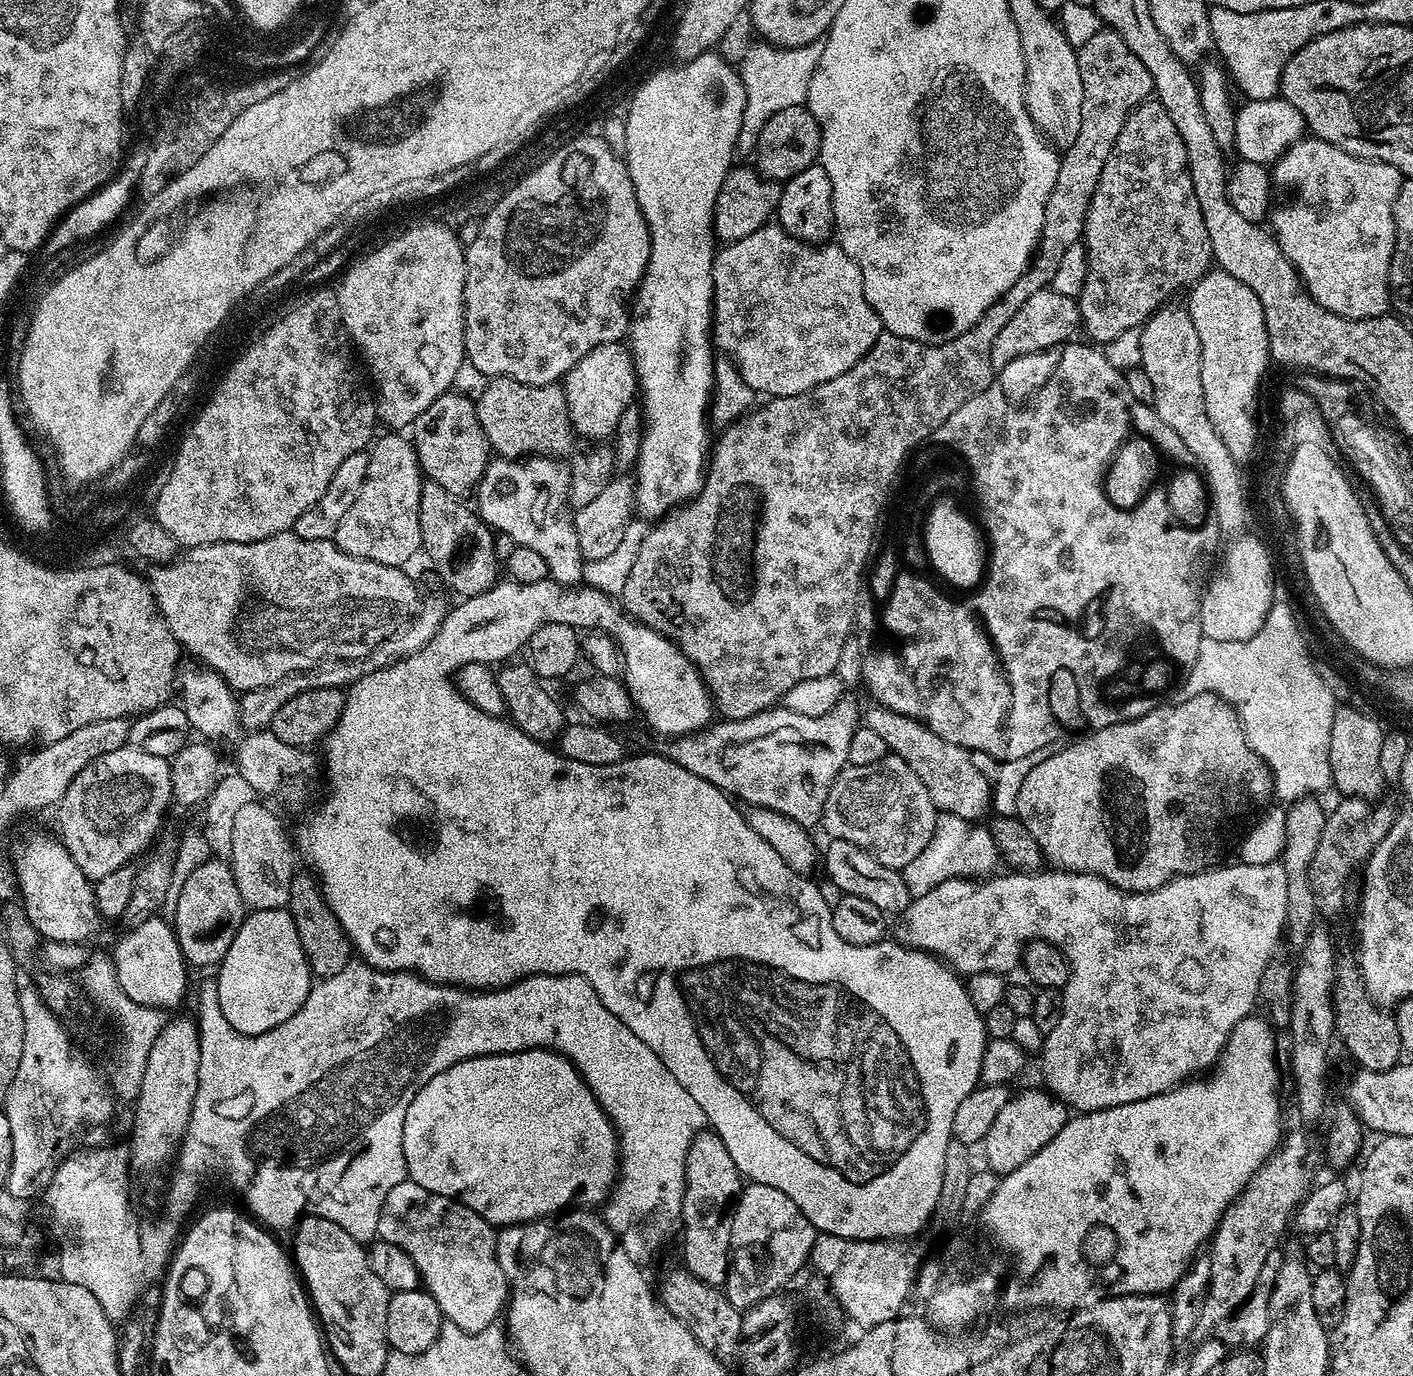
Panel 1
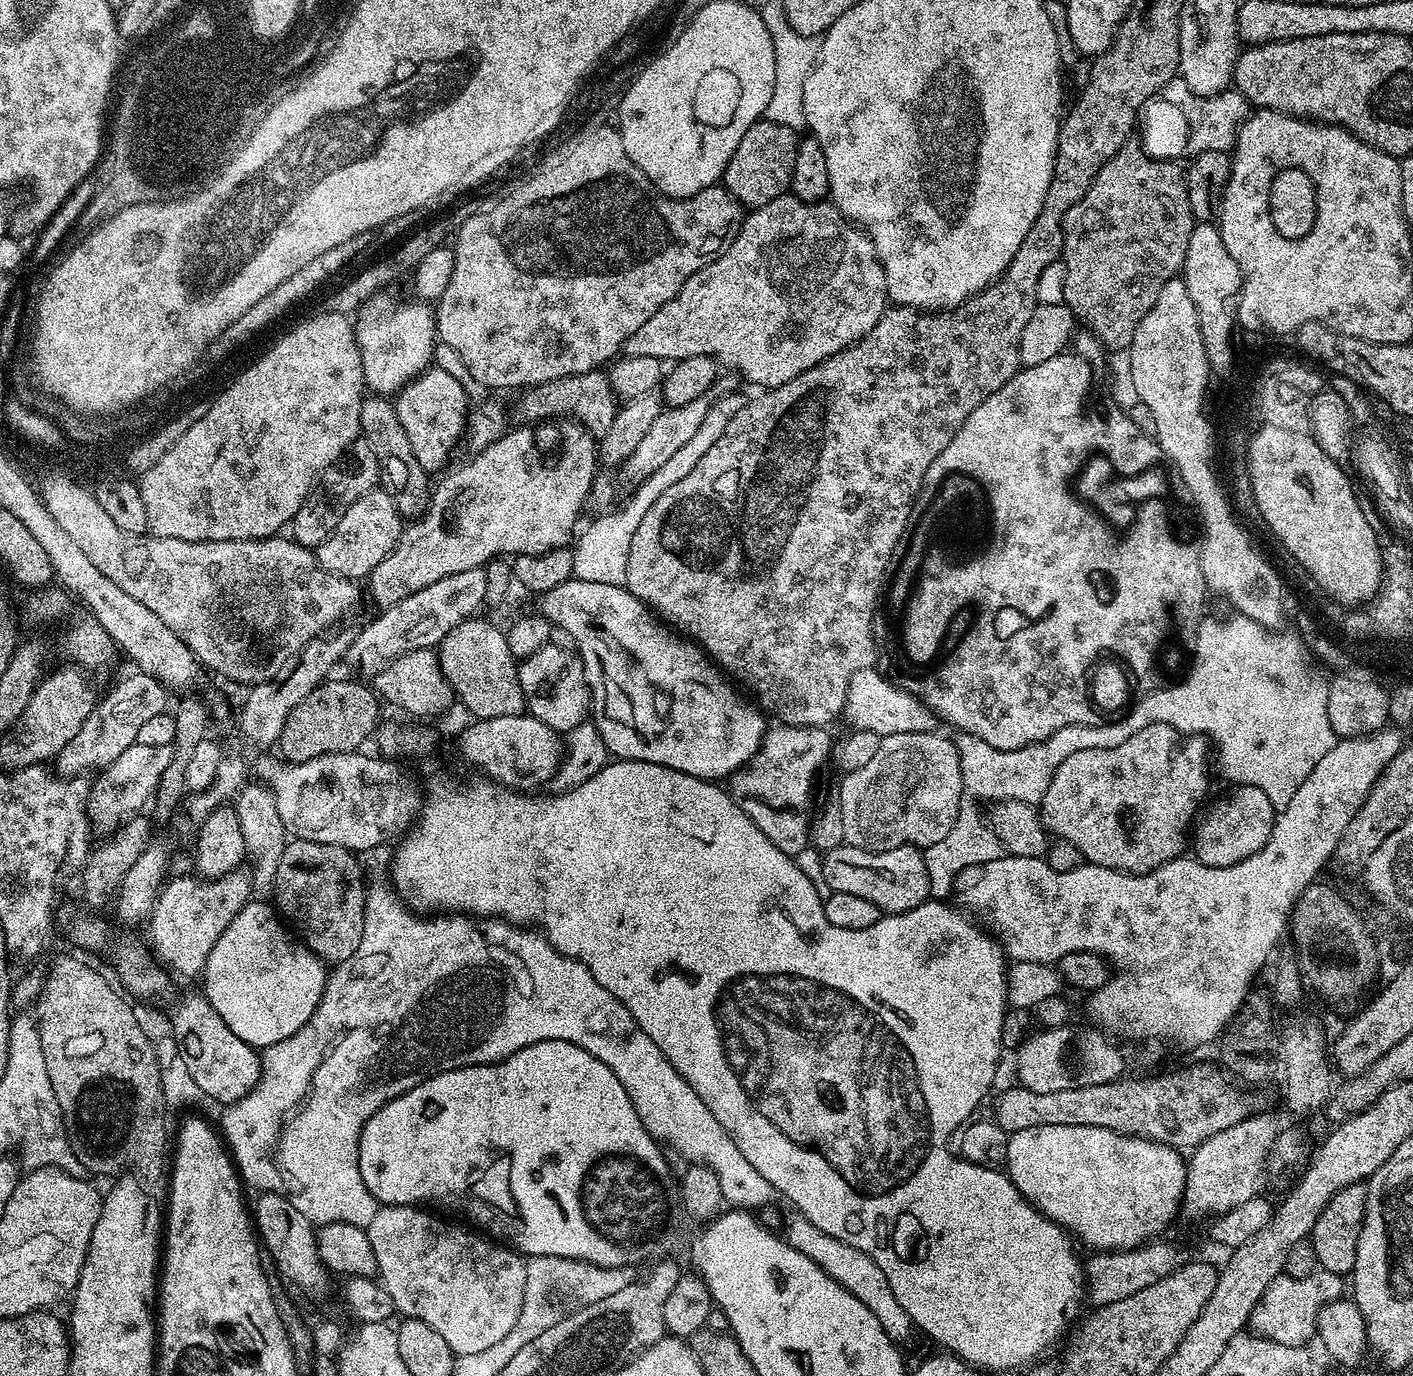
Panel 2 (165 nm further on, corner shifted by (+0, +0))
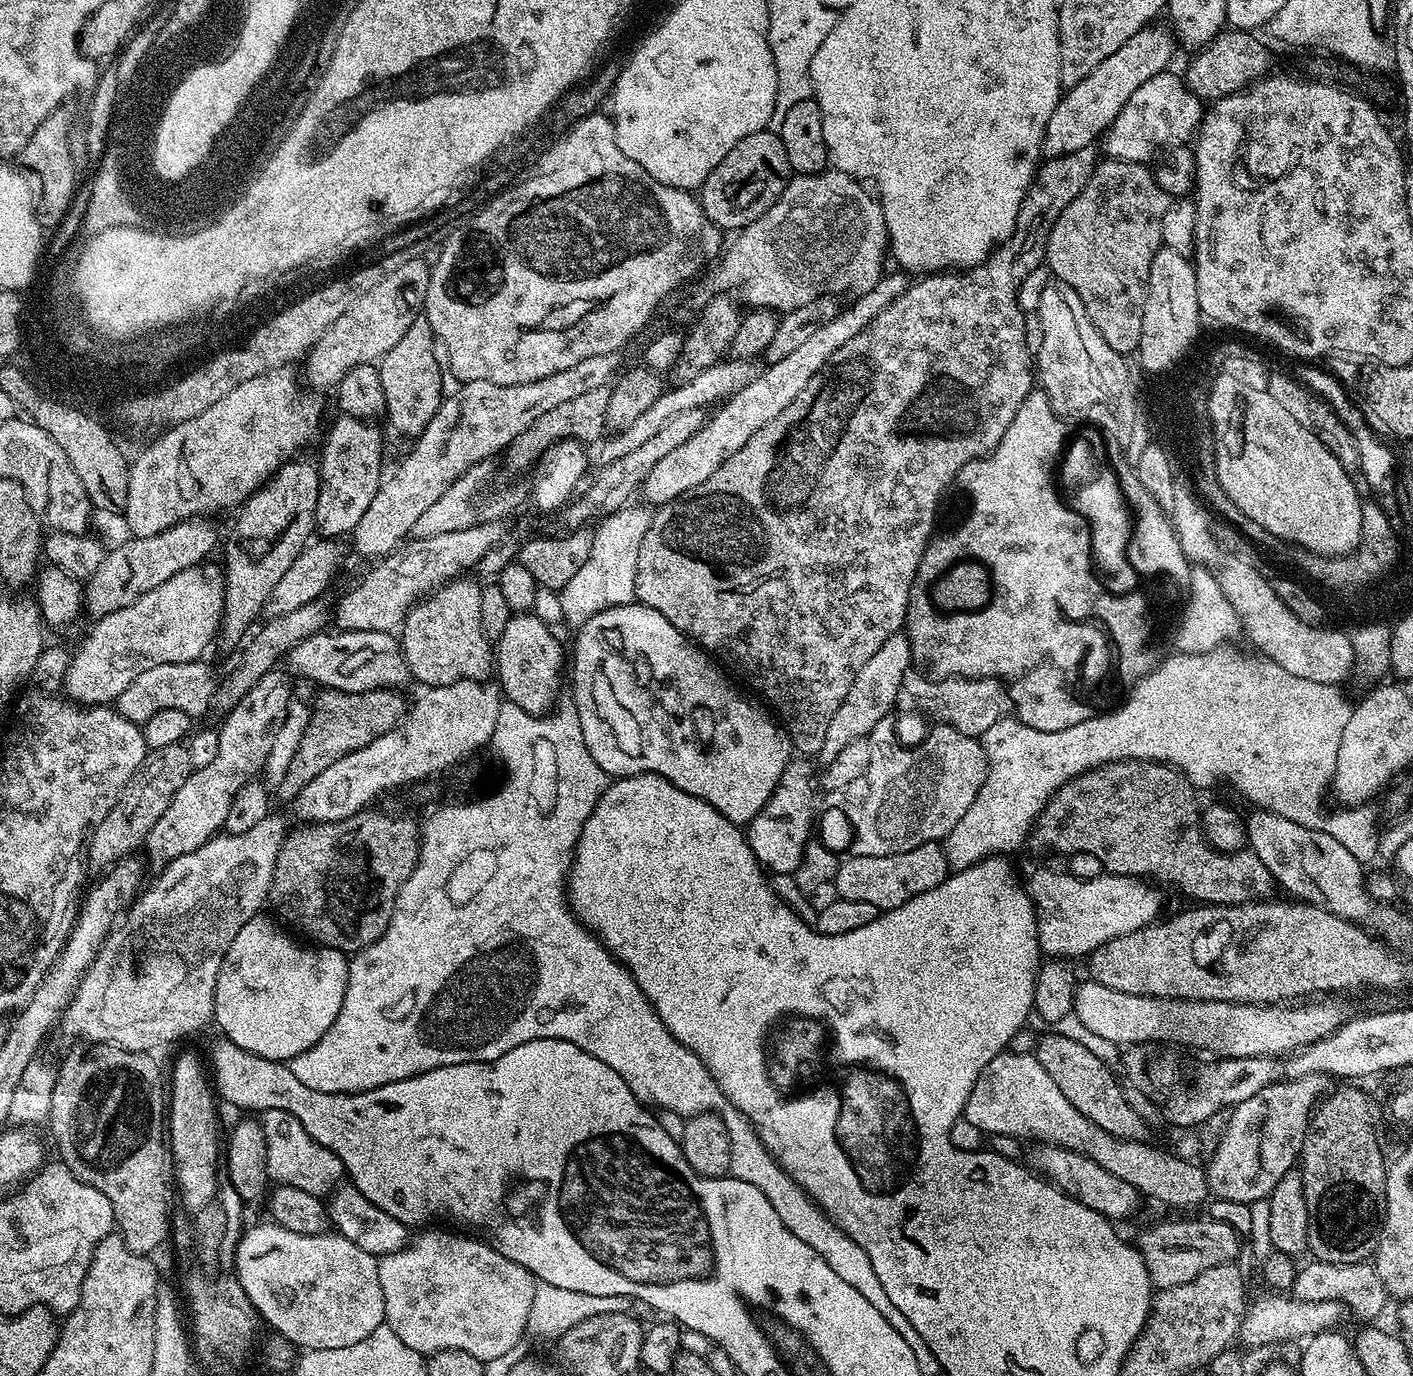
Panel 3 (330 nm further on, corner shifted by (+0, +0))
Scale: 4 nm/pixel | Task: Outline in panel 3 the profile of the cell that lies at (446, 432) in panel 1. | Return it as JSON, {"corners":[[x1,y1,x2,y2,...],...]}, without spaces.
{"corners":[[427,318,415,320,410,330,406,330,406,334,398,338,398,343,379,360,378,367,382,378,382,394,386,394,386,420,392,423,394,431,401,432,404,436,419,436,420,431,430,422,430,418,438,414,446,399,444,380,440,377,442,360,438,355,438,341,432,334,432,327]]}

